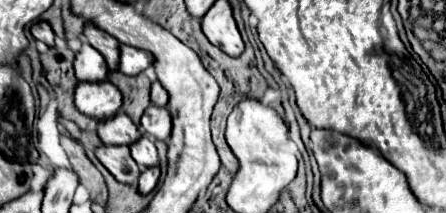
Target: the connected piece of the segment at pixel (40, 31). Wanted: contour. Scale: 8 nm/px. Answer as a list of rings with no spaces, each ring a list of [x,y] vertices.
[[[37,21],[33,27],[31,27],[31,35],[37,39],[37,41],[43,41],[45,45],[53,47],[55,43],[55,33],[51,29],[51,25],[47,21]]]

